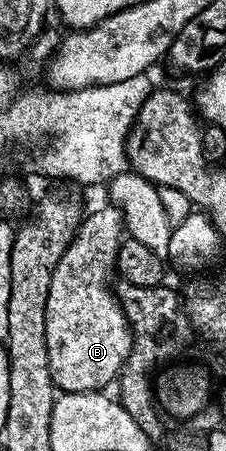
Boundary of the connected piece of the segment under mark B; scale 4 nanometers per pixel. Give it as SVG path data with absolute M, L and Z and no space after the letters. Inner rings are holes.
M104 204L101 210L96 210L92 215L85 217L80 223L80 229L76 231L76 236L72 243L66 248L66 252L62 252L62 260L54 268L54 276L50 276L50 292L46 296L46 356L50 356L50 376L52 377L52 385L57 391L66 393L90 393L92 391L103 391L104 386L108 386L117 381L122 364L126 360L126 356L132 351L132 329L128 326L128 321L124 315L123 308L116 301L115 293L107 286L108 277L113 277L116 268L116 257L120 243L125 237L124 218L120 215L120 211L111 204Z

